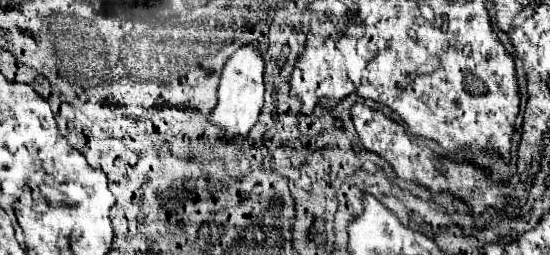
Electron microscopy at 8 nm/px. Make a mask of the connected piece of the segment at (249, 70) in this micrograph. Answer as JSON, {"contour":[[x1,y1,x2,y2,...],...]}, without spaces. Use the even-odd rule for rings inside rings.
{"contour":[[240,47,224,65,220,87,218,87,218,105,210,111,208,121,228,133,230,137,246,135,258,119,258,113,264,103,264,59,258,55,254,47]]}

